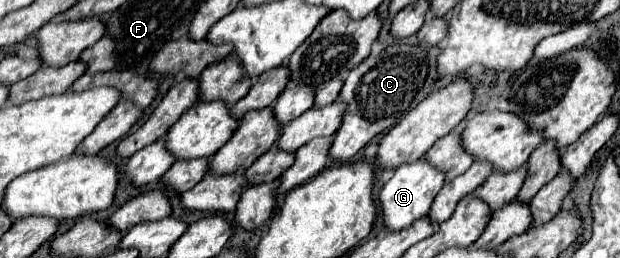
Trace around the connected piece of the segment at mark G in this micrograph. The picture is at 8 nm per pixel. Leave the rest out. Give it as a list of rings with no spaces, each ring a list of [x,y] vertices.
[[[423,159],[399,167],[395,171],[395,175],[379,191],[379,211],[383,215],[385,227],[389,231],[401,231],[401,229],[407,229],[413,221],[427,217],[429,207],[431,207],[435,195],[439,193],[439,189],[443,187],[443,183],[445,183],[443,173],[437,171],[435,167],[427,165]]]

